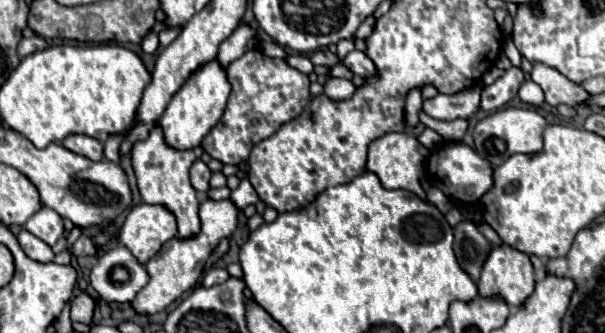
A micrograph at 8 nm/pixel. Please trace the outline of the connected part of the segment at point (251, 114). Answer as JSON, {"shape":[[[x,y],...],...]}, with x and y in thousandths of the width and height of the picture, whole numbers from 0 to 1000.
{"shape":[[[410,150],[377,198],[383,276],[364,366],[337,408],[334,444],[367,492],[407,486],[413,450],[430,420],[450,408],[466,372],[493,354],[512,306],[509,228],[483,204],[466,174],[446,174],[430,150]]]}

